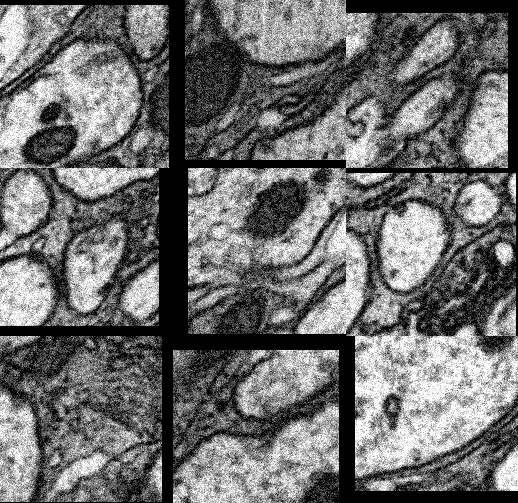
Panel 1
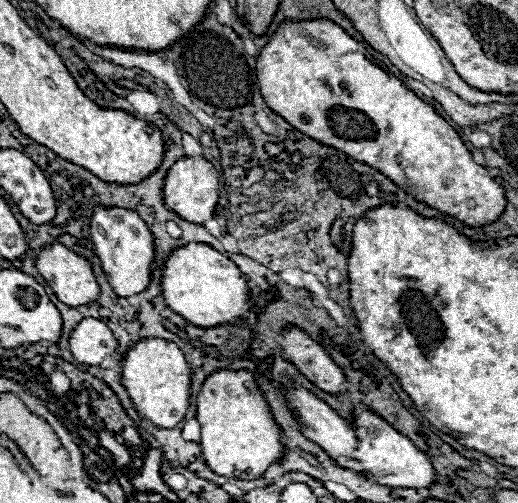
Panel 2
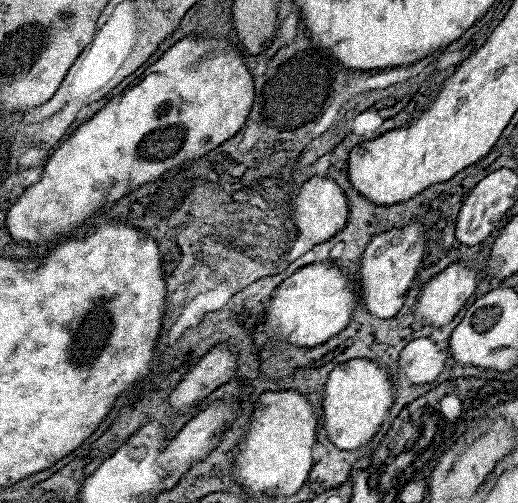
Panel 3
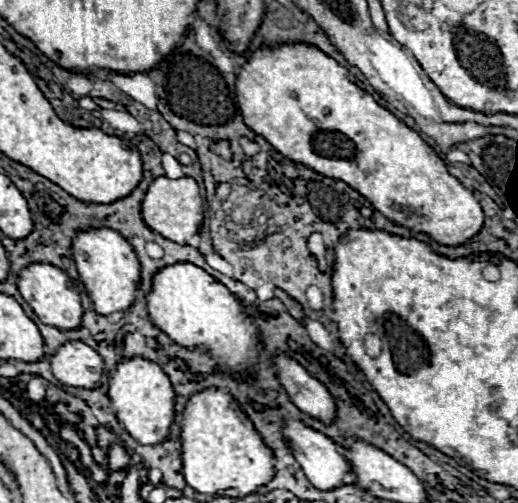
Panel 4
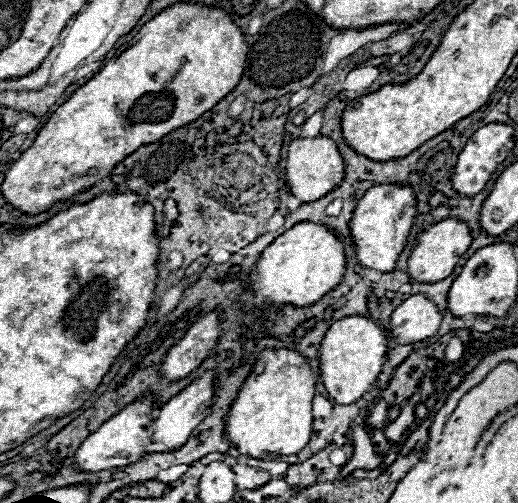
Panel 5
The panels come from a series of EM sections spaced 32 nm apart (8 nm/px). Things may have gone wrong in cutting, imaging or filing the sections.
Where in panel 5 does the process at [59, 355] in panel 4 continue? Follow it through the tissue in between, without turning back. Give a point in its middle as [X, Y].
[418, 318]

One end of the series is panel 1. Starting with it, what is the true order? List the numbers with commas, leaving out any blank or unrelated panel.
1, 3, 2, 5, 4

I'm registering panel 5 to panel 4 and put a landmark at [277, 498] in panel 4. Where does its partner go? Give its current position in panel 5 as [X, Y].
[217, 463]

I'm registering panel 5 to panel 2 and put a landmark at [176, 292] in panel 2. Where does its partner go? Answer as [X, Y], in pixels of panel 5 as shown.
[334, 268]

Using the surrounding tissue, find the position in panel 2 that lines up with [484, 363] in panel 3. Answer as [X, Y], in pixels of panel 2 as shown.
[26, 341]

